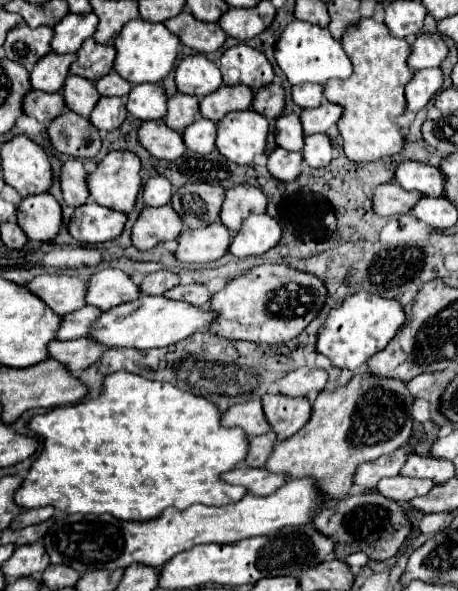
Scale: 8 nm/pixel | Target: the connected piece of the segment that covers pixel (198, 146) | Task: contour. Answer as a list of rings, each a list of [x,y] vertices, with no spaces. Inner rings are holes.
[[[198,117],[192,125],[188,125],[188,129],[184,129],[182,133],[184,143],[190,151],[194,153],[212,153],[216,149],[214,141],[216,141],[216,123],[204,117]]]

